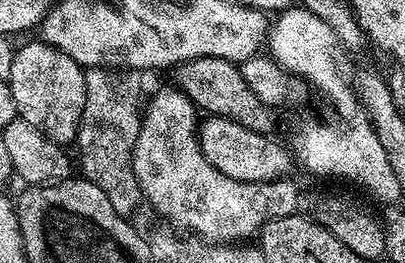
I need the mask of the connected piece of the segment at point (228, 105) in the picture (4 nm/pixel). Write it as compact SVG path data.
M202 57L174 66L169 76L175 80L172 81L174 88L183 92L195 104L196 110L212 117L233 119L233 123L241 123L241 127L249 127L249 131L268 135L276 132L272 106L261 103L261 99L249 91L249 83L245 83L236 62Z

